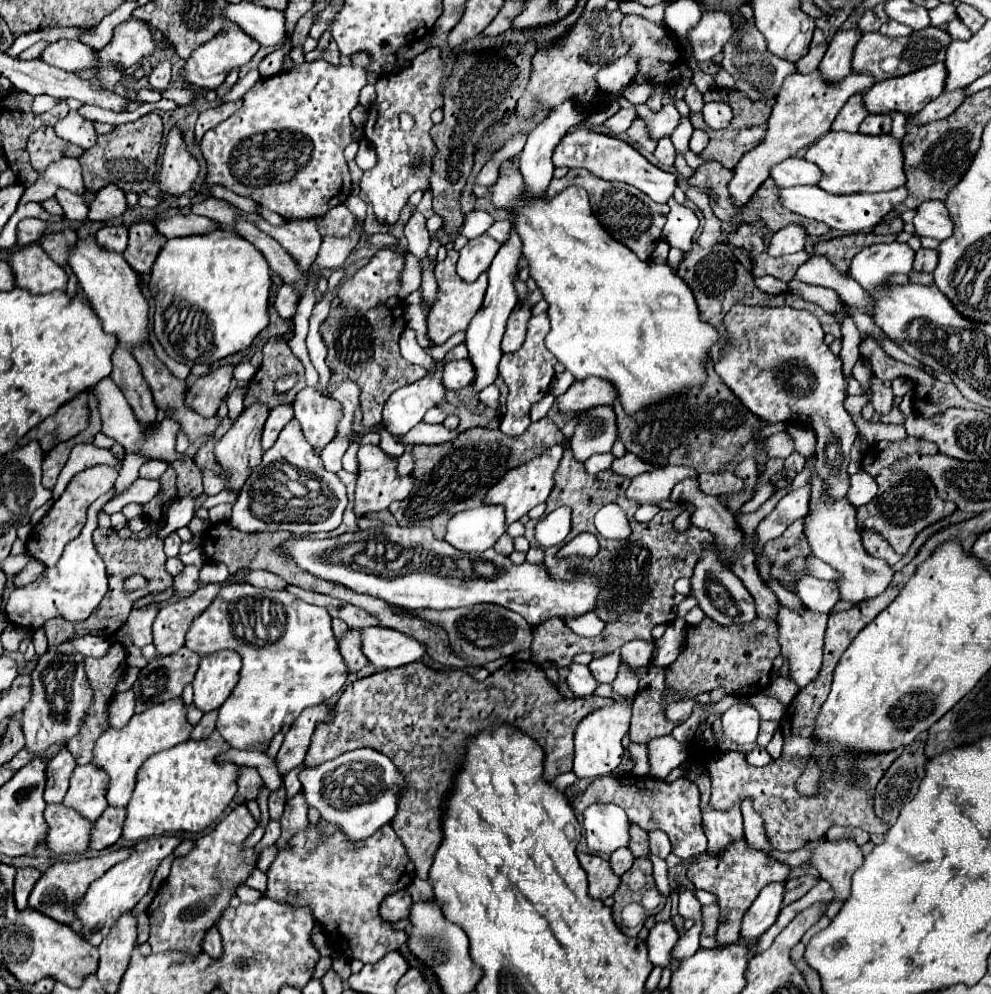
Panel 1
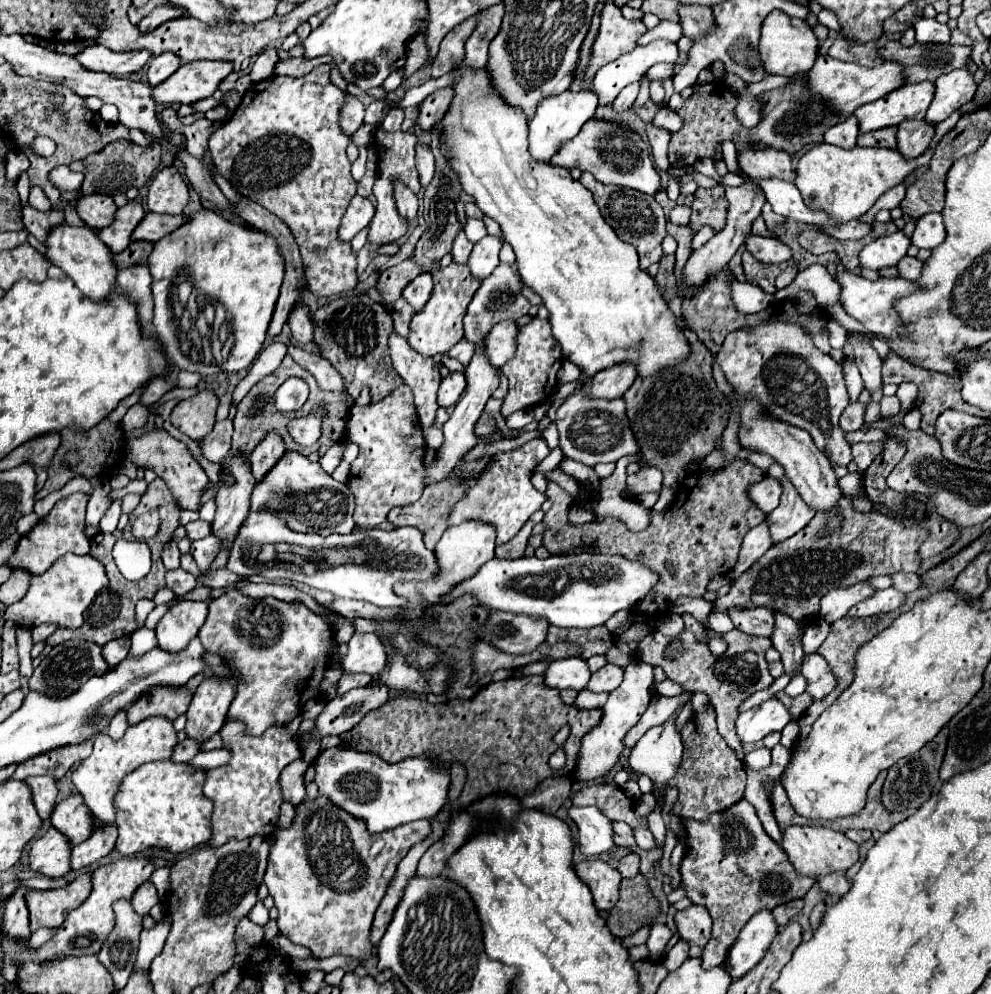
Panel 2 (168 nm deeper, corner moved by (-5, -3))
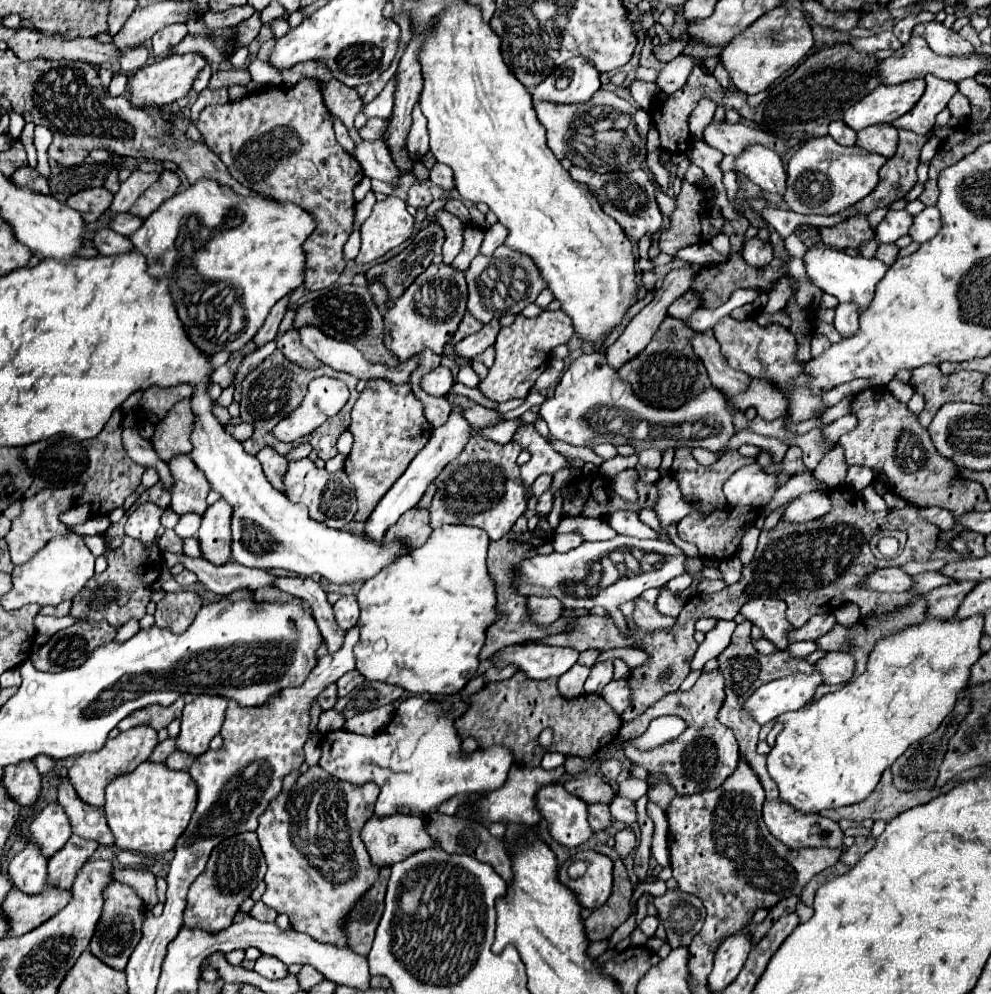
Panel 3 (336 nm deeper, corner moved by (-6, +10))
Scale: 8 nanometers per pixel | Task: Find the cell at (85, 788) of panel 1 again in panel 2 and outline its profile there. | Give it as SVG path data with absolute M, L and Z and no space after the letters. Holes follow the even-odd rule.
M78 793L66 797L54 807L50 817L52 827L58 829L62 835L66 835L72 847L92 835L92 813L88 813L82 801L84 799L80 799Z

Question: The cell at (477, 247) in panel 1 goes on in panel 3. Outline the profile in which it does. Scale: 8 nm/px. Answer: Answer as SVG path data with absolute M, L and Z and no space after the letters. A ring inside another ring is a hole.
M497 222L497 224L493 224L493 226L489 226L487 230L485 230L485 238L483 238L483 244L481 244L481 254L483 256L493 256L493 252L495 252L495 248L497 246L501 246L503 242L505 242L505 238L507 238L507 228L501 224L501 222Z

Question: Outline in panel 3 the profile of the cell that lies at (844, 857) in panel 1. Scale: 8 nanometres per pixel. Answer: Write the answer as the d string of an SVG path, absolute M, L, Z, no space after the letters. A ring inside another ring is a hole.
M767 800L763 806L763 820L769 832L789 848L841 848L843 846L843 832L837 822L823 818L819 814L803 814L783 800L773 800L773 802Z

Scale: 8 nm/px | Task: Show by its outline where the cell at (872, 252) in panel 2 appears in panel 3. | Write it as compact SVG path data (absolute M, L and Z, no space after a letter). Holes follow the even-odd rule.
M889 210L889 214L881 220L881 224L875 230L877 244L889 244L897 242L897 238L905 236L913 224L913 216L909 216L905 210Z

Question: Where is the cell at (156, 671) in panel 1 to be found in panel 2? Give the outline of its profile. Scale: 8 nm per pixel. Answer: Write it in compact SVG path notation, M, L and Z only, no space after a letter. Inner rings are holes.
M160 687L152 691L152 695L144 695L140 703L134 703L128 709L128 725L136 725L148 717L166 717L174 721L176 717L186 713L190 699L192 699L192 693L186 687L182 691Z

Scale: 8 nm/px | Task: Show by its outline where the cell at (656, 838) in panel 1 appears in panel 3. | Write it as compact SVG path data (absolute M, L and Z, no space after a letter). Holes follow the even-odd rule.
M617 796L611 804L611 814L615 816L615 820L619 820L627 826L637 824L637 808L635 808L635 802L629 800L629 798Z

